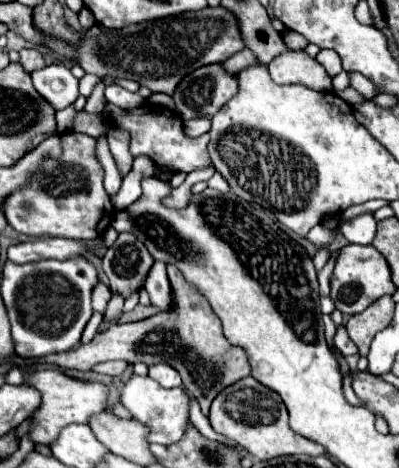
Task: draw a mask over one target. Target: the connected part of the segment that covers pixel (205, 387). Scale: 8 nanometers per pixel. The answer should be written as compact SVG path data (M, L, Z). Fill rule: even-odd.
M168 265L168 279L172 285L172 307L168 311L160 311L136 323L112 323L106 331L96 333L96 337L88 345L80 345L74 351L58 355L54 353L40 361L80 371L88 371L94 365L110 359L146 363L148 367L156 363L168 363L180 373L184 389L200 403L202 413L208 415L212 399L224 387L250 375L250 365L246 353L240 347L228 343L222 333L222 323L210 309L208 301L184 281L182 273L178 273L178 267Z

